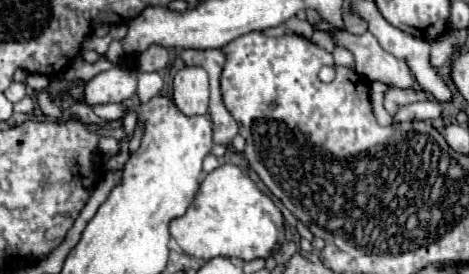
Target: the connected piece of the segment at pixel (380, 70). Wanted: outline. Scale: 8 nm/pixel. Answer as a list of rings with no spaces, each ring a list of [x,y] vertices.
[[[320,21],[316,27],[334,35],[334,41],[354,53],[356,73],[368,81],[380,81],[388,87],[398,87],[404,91],[414,89],[414,77],[408,65],[390,53],[386,53],[372,33],[352,35],[348,31],[334,31],[332,25]]]

